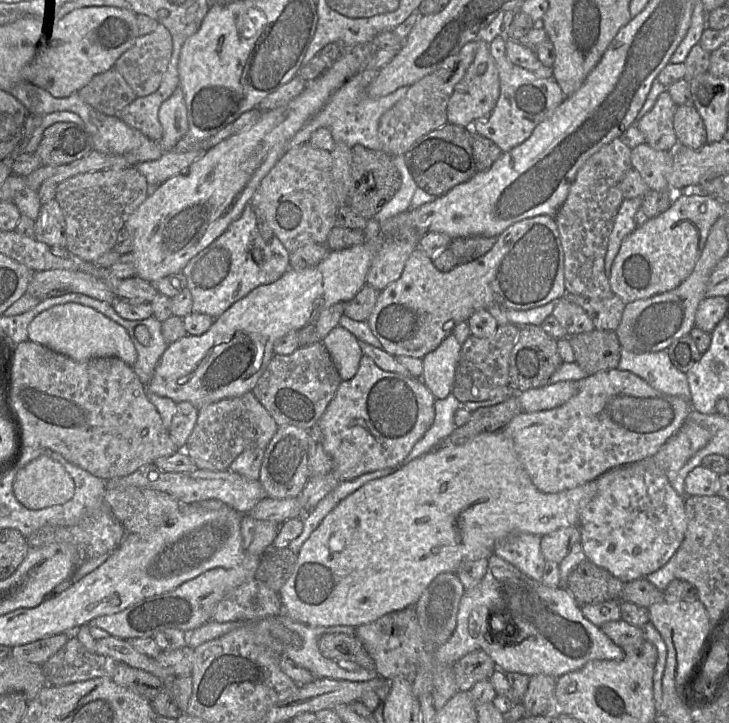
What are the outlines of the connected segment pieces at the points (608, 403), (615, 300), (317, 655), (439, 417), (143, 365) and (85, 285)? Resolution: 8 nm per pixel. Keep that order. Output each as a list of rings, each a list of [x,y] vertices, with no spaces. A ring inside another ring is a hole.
[[[618,368],[589,375],[586,378],[579,380],[578,383],[579,389],[577,393],[565,404],[550,410],[532,413],[521,412],[502,429],[502,431],[513,441],[518,458],[528,473],[531,481],[535,487],[543,493],[558,493],[564,490],[573,489],[592,480],[596,480],[600,475],[610,469],[654,456],[662,445],[683,426],[691,410],[693,410],[689,400],[685,400],[679,396],[671,396],[662,393],[651,387],[645,380],[636,374],[629,371],[622,371]]]
[[[565,294],[563,297],[585,310],[593,321],[595,330],[615,332],[626,306],[617,295],[605,299],[590,299],[572,294]]]
[[[284,613],[279,619],[289,630],[297,633],[303,640],[300,647],[288,646],[285,649],[284,657],[308,669],[316,678],[364,682],[379,676],[375,670],[370,671],[362,667],[354,672],[346,671],[340,668],[336,661],[327,659],[321,654],[319,640],[323,635],[333,633],[354,634],[353,627],[311,627],[292,620]]]
[[[451,393],[447,398],[435,400],[435,419],[432,426],[424,436],[414,445],[404,463],[420,457],[436,447],[444,445],[446,439],[455,430],[455,412],[461,407],[461,403]]]
[[[153,316],[143,320],[121,320],[121,326],[127,330],[137,351],[137,359],[132,369],[144,385],[152,379],[158,361],[169,346],[162,335],[161,325],[162,322]],[[137,326],[147,328],[150,334],[148,345],[143,345],[137,340],[135,336]]]
[[[71,270],[35,271],[26,294],[40,300],[79,293],[109,304],[116,298],[107,284],[92,275]]]

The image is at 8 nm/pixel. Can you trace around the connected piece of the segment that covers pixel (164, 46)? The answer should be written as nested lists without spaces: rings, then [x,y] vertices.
[[[159,23],[153,32],[139,36],[113,68],[123,76],[136,96],[147,96],[161,84],[171,53],[171,35]]]

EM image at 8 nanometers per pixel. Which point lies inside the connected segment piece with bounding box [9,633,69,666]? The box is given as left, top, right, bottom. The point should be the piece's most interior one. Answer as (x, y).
(38, 652)

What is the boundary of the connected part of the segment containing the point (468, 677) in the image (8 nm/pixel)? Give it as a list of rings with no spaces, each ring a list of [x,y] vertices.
[[[483,650],[466,654],[454,664],[459,691],[470,691],[477,682],[490,679],[496,668],[493,659]]]

